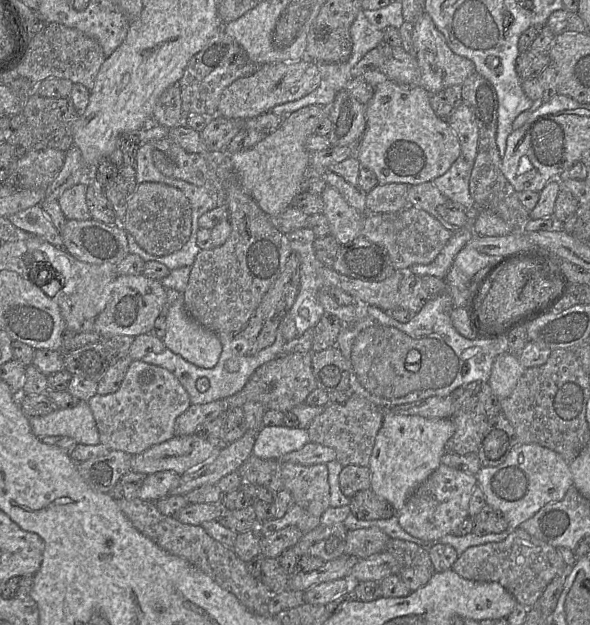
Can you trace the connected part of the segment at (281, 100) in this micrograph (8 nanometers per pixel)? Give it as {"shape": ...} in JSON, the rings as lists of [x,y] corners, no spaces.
{"shape":[[[313,60],[274,62],[260,66],[252,75],[239,78],[222,93],[217,114],[234,120],[244,120],[270,112],[277,105],[299,100],[316,90],[321,74]]]}

